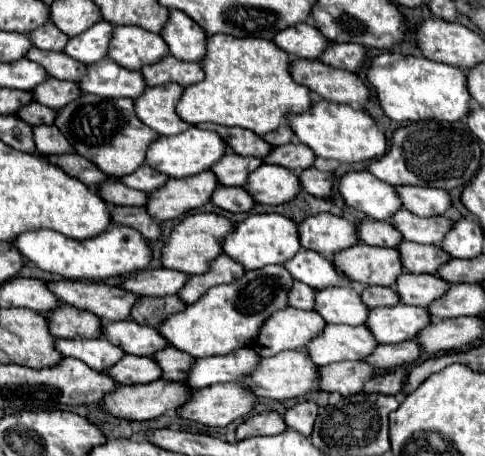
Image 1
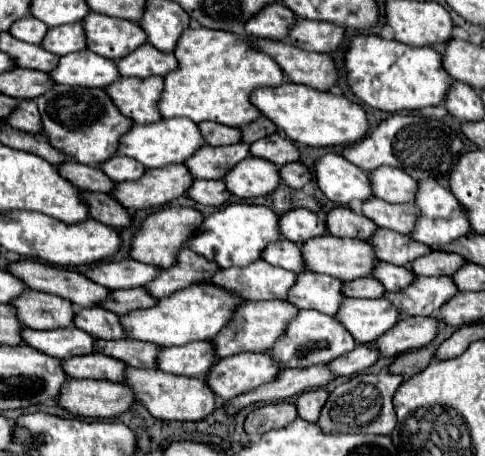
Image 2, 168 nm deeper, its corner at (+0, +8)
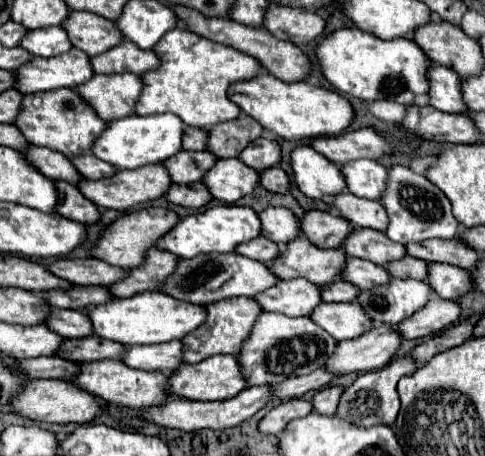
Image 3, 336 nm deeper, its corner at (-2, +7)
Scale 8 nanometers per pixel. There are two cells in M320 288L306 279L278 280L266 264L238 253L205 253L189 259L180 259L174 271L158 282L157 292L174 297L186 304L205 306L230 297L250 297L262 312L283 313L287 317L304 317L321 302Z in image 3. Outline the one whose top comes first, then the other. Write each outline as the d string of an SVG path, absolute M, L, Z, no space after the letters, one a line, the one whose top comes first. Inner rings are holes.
M205 253L189 259L180 259L169 277L158 282L156 291L174 297L174 300L185 301L186 304L205 306L230 297L252 298L254 294L261 293L276 283L277 277L269 271L266 264L259 261L238 253Z
M306 279L278 280L276 285L254 294L262 312L283 313L287 317L304 317L321 302L320 288Z

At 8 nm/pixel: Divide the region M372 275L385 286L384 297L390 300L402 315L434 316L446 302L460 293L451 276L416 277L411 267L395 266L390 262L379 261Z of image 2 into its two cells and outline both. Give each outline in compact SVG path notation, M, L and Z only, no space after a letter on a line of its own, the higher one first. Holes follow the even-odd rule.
M379 261L375 266L373 278L377 278L386 292L401 292L408 286L411 286L416 280L415 273L412 272L411 267L395 266L390 262Z
M451 276L416 277L415 282L401 292L385 292L384 297L402 315L434 316L451 298L460 293Z

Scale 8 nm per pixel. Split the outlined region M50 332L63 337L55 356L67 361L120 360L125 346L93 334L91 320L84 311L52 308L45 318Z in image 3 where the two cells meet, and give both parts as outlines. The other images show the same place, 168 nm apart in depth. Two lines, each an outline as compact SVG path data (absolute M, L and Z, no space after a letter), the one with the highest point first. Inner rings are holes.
M52 308L45 318L50 332L64 339L85 337L93 334L91 320L84 311Z
M92 334L85 337L64 339L55 356L67 361L120 360L125 346L116 341L105 340Z

